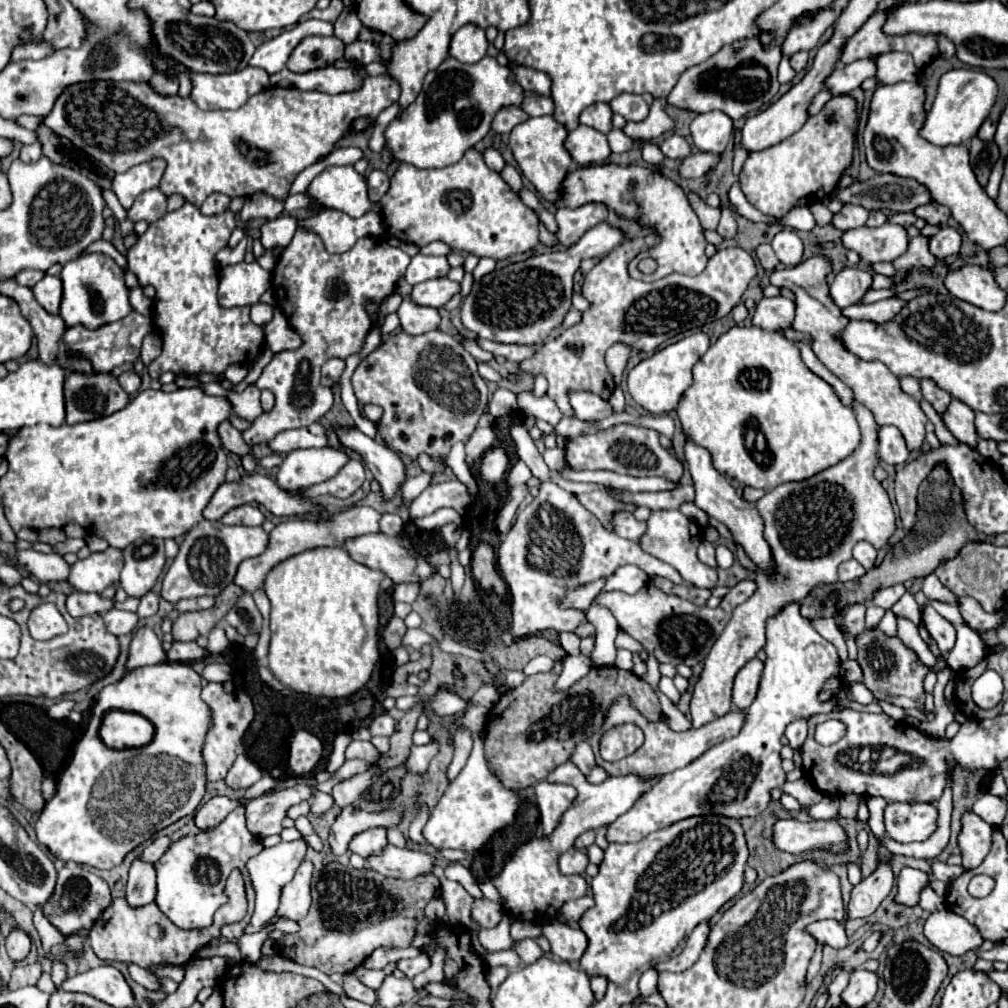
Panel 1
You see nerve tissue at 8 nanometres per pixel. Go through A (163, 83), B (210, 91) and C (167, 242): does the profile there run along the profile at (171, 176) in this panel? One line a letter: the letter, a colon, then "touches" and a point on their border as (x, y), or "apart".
A: touches (159, 92)
B: touches (225, 108)
C: touches (193, 205)

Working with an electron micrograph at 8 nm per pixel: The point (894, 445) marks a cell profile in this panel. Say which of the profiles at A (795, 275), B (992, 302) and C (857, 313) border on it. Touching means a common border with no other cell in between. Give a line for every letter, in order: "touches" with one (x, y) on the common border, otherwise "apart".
A: touches (900, 434)
B: apart
C: apart

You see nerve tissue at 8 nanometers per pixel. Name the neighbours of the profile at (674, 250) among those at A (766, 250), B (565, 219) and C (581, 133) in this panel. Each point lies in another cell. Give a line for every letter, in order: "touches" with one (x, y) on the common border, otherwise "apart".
A: apart
B: touches (585, 203)
C: touches (590, 163)

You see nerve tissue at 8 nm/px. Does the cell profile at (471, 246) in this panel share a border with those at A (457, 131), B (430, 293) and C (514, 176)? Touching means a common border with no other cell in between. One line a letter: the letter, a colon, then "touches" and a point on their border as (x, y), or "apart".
A: touches (436, 167)
B: apart
C: touches (507, 184)

